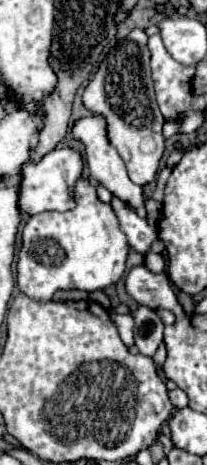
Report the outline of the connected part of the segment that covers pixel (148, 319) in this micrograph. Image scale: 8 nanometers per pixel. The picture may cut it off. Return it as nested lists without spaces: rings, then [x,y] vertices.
[[[138,305],[134,311],[134,321],[136,321],[136,329],[134,329],[134,341],[136,347],[140,349],[142,355],[154,355],[158,345],[162,343],[162,331],[164,331],[164,323],[160,319],[160,315],[144,305]]]

